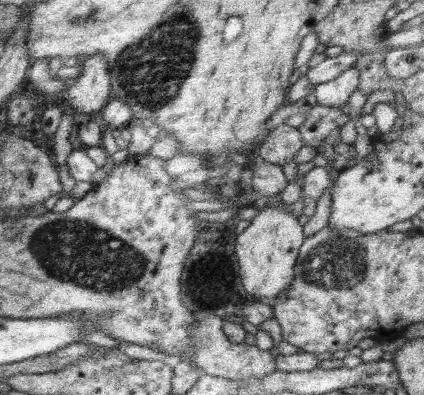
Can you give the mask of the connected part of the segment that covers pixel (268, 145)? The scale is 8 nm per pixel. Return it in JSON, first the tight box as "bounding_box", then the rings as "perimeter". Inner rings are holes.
{"bounding_box":[257,124,301,165],"perimeter":[[[279,124],[271,132],[262,138],[257,148],[257,153],[262,162],[274,165],[287,164],[291,162],[295,152],[301,148],[301,136],[298,128]]]}

